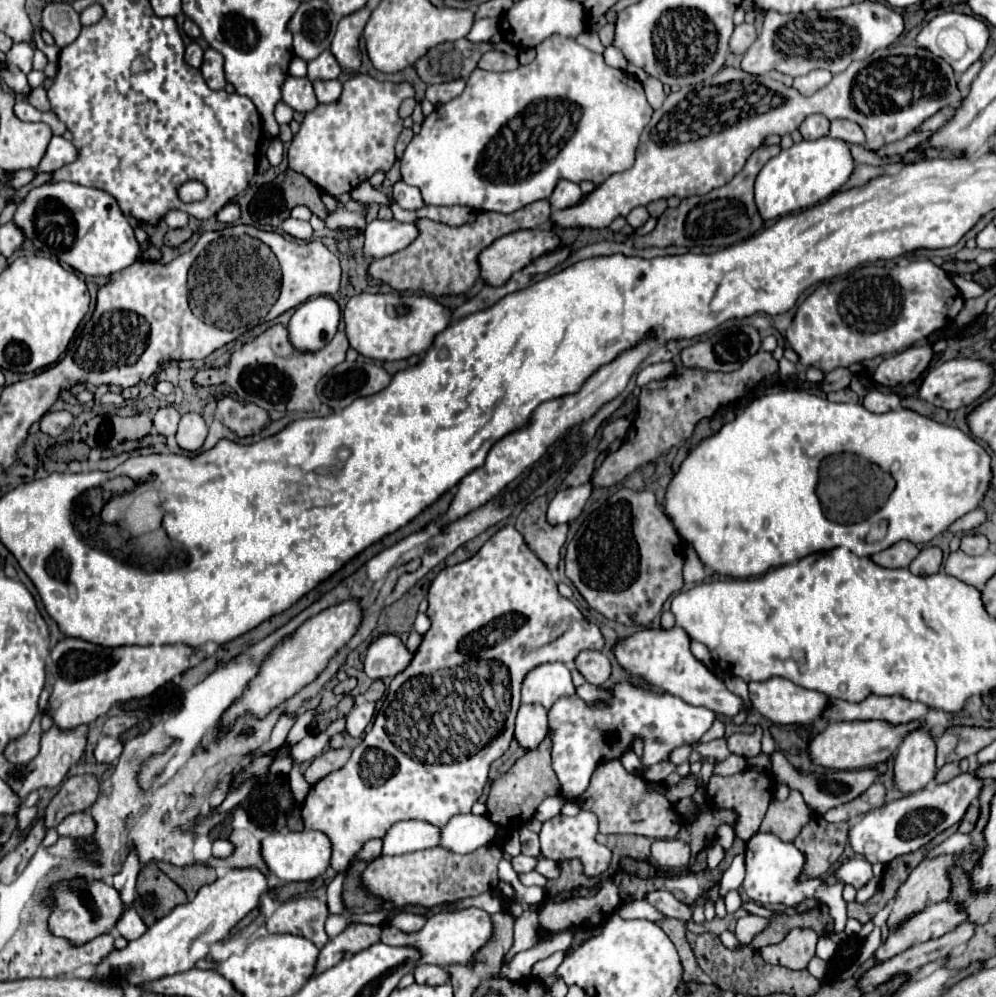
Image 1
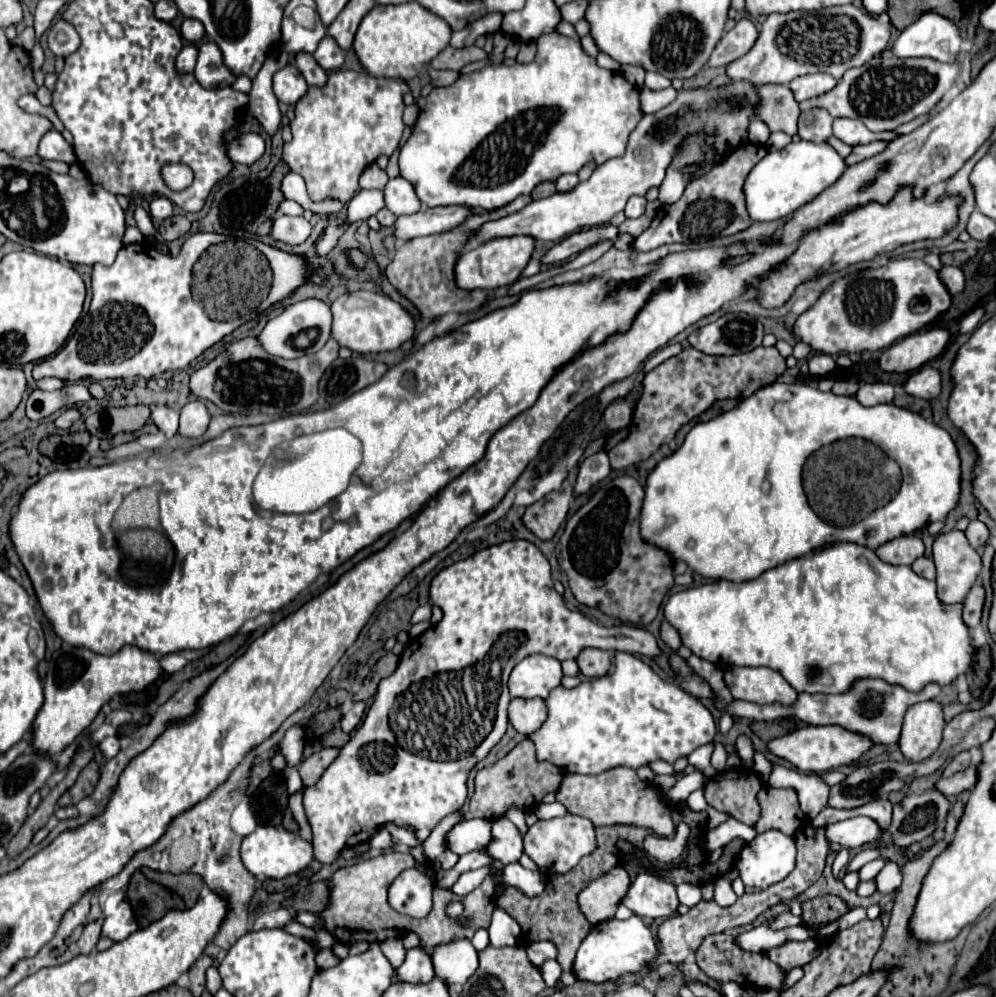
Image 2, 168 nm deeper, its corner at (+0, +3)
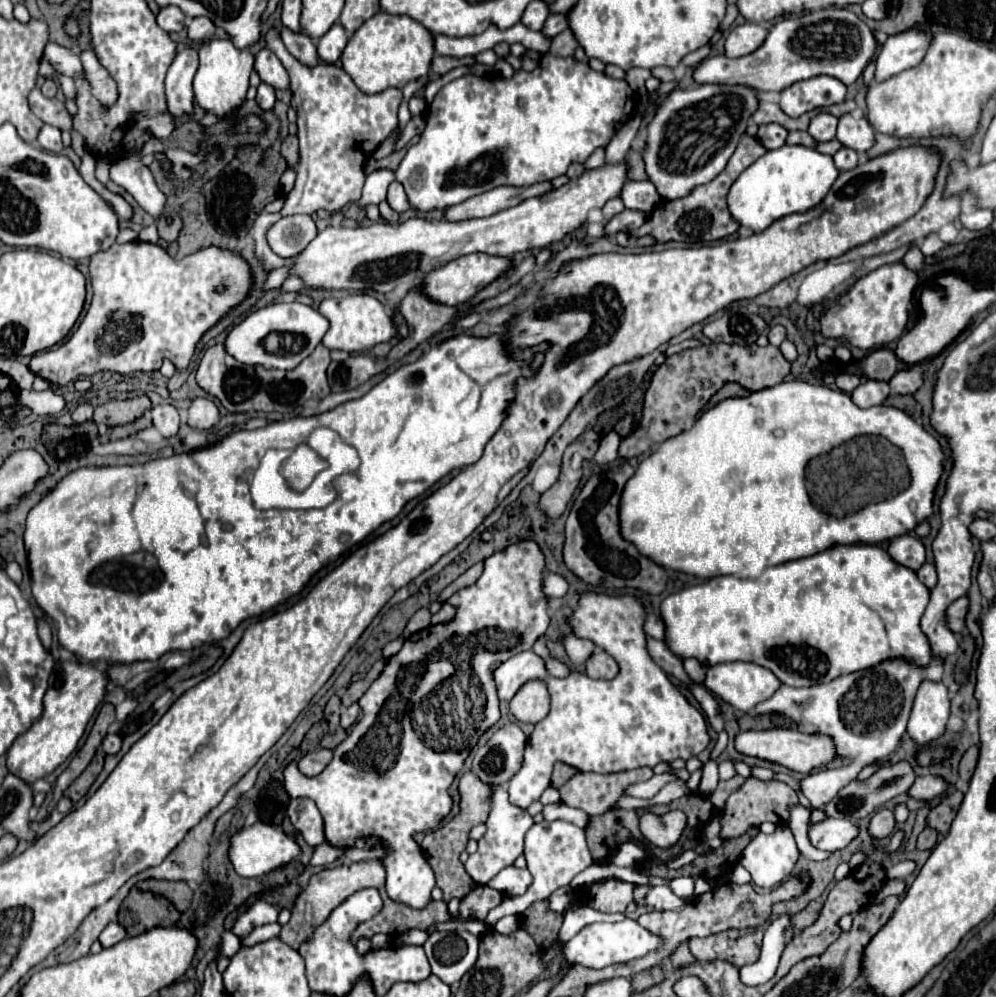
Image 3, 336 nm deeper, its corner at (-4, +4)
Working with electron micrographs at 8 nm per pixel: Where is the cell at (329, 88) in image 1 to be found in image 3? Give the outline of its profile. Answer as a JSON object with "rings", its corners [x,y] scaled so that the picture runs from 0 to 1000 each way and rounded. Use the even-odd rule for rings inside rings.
{"rings":[[[287,27],[281,29],[281,37],[287,45],[287,49],[305,65],[317,65],[319,63],[319,53],[317,53],[317,45],[311,37],[303,35],[303,33],[295,33]]]}

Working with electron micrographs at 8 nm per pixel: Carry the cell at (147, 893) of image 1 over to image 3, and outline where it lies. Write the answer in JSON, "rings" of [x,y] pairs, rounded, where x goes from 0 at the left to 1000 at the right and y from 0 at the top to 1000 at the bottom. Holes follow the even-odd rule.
{"rings":[[[139,892],[129,896],[118,916],[118,926],[127,932],[129,940],[147,936],[155,930],[173,930],[179,922],[181,916],[167,900]]]}

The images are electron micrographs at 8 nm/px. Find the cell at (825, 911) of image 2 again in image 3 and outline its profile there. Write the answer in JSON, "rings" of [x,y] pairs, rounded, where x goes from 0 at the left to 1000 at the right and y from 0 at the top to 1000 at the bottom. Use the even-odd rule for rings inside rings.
{"rings":[[[819,902],[819,904],[813,904],[813,906],[809,908],[809,912],[805,912],[805,914],[799,916],[799,918],[795,918],[795,920],[793,920],[793,928],[795,928],[795,932],[803,934],[803,932],[815,928],[815,926],[819,924],[821,916],[823,916],[823,910],[825,910],[825,906]]]}

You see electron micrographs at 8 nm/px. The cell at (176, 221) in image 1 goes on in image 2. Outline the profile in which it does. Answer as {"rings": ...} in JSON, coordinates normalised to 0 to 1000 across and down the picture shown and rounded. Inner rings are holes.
{"rings":[[[155,199],[151,203],[151,215],[153,215],[153,219],[157,223],[163,223],[163,221],[167,221],[167,219],[171,219],[175,215],[175,207],[167,199]]]}

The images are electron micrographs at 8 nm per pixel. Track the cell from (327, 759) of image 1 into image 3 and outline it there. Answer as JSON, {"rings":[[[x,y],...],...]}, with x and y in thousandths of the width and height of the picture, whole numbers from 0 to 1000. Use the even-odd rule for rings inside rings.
{"rings":[[[317,751],[317,753],[311,753],[309,757],[305,757],[301,763],[299,763],[299,771],[309,777],[309,779],[315,779],[319,777],[333,761],[333,753],[331,751]]]}

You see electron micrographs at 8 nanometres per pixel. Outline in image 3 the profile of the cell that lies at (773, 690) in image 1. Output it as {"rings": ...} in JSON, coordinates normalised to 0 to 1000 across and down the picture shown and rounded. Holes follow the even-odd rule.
{"rings":[[[723,665],[711,669],[709,691],[743,713],[755,713],[763,703],[771,701],[785,685],[775,673],[757,665]]]}

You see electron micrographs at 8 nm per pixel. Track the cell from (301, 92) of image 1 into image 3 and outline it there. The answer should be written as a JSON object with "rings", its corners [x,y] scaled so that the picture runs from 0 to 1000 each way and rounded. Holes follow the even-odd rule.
{"rings":[[[261,49],[255,55],[255,71],[265,83],[273,85],[275,89],[287,89],[291,85],[285,65],[279,61],[279,57],[271,49]]]}

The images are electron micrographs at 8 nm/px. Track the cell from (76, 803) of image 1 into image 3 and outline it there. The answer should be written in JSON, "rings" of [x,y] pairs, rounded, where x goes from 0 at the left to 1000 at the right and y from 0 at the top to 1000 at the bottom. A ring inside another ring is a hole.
{"rings":[[[98,755],[94,761],[92,761],[92,765],[82,773],[82,777],[66,791],[66,799],[70,799],[72,803],[78,803],[78,801],[82,801],[86,795],[88,795],[88,791],[90,791],[90,787],[94,785],[94,781],[98,779],[98,775],[102,773],[102,767],[104,767],[104,759]]]}

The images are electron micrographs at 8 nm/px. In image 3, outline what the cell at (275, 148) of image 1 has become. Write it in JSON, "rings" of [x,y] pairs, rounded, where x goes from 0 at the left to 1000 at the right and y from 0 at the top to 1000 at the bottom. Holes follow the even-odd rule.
{"rings":[[[261,83],[259,87],[259,95],[257,95],[257,101],[263,109],[273,109],[275,103],[277,103],[277,95],[275,95],[275,87],[273,85],[267,85],[267,83]]]}

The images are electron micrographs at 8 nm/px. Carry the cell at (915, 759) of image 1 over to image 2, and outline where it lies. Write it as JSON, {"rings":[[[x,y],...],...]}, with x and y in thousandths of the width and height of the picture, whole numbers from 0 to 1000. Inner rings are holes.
{"rings":[[[932,702],[914,708],[902,744],[910,764],[932,762],[946,744],[948,726],[946,708],[942,704]]]}

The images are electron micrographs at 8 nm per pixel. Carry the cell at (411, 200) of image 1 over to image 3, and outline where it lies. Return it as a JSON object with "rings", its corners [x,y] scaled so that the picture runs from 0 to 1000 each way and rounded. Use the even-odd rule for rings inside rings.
{"rings":[[[394,182],[394,184],[392,184],[388,202],[390,202],[390,206],[392,206],[396,212],[400,212],[400,214],[412,210],[412,204],[410,204],[410,198],[408,198],[408,194],[406,194],[406,188],[404,188],[400,182]]]}

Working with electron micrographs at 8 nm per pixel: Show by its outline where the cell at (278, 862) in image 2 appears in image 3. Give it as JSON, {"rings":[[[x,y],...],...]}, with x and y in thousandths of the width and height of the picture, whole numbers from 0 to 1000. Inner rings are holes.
{"rings":[[[255,825],[249,831],[243,829],[239,836],[235,836],[229,850],[231,866],[241,880],[263,880],[263,876],[271,876],[273,872],[287,868],[299,858],[301,858],[301,850],[283,831],[273,829],[269,825]]]}

